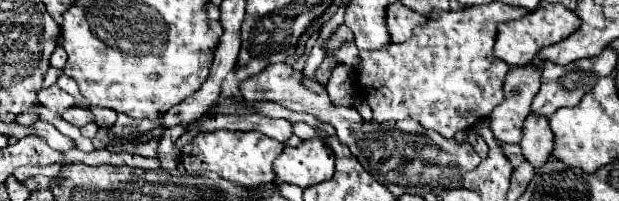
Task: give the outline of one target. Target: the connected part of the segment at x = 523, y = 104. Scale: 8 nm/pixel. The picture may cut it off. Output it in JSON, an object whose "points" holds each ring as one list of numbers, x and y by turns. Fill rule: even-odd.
{"points":[[524,66,512,68,504,80,504,102,488,116,490,130,502,144,518,144,522,138,522,120,530,114,530,106,540,88,538,70]]}

